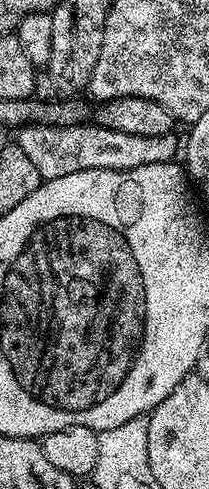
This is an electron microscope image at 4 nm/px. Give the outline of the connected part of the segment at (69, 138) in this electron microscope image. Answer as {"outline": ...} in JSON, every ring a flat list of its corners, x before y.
{"outline":[[32,123,30,127,18,128,17,145,29,156,29,161,33,161,43,181,65,177,69,173,81,173,85,169,127,171,137,165,166,163,176,158,176,134,137,137,100,125,85,126,43,127,40,123]]}

